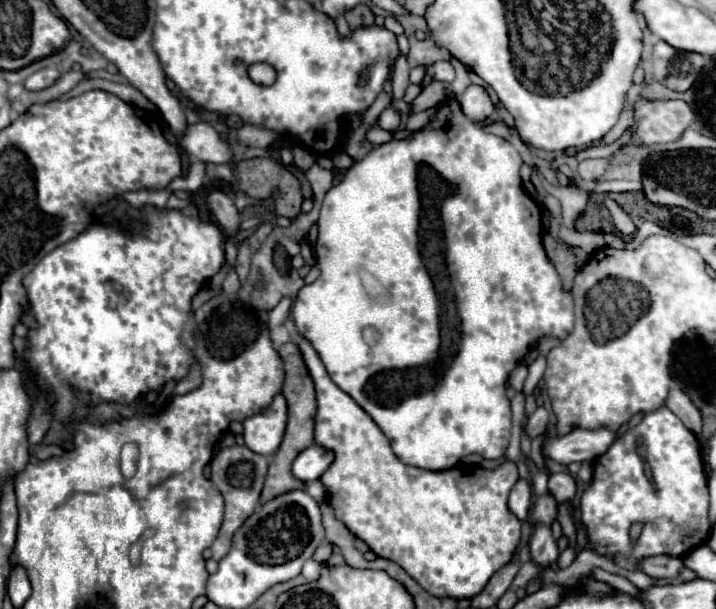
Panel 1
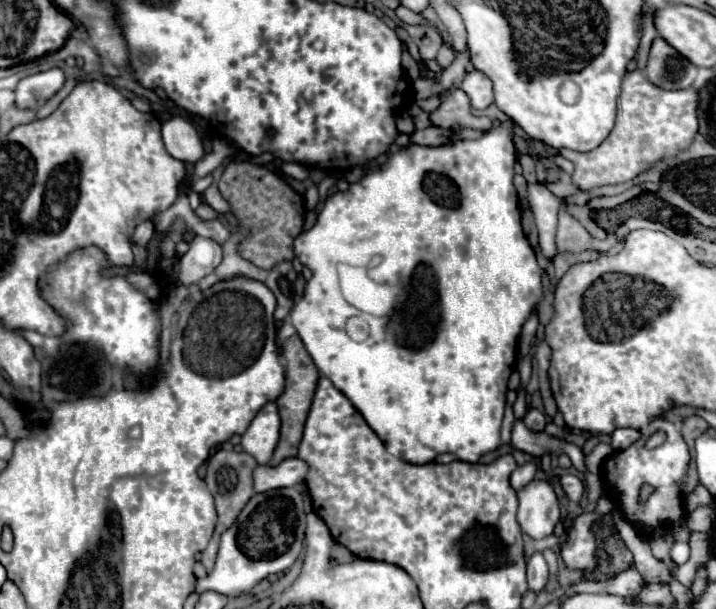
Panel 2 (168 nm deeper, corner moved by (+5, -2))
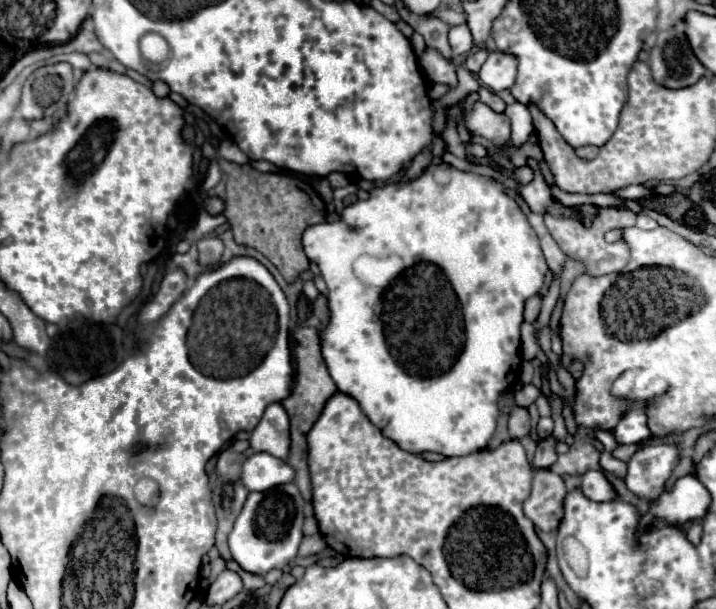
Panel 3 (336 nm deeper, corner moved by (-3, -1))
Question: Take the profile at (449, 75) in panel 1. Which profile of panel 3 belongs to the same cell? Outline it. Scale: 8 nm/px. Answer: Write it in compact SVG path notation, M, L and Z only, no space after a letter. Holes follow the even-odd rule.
M466 24L452 26L448 38L450 38L450 46L452 46L454 54L468 54L468 52L474 50L472 34L470 34L470 28Z

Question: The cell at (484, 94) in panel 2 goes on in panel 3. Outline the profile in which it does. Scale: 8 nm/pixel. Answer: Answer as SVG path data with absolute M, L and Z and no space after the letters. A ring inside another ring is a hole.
M490 52L488 60L480 68L480 82L488 86L492 92L500 92L504 88L512 88L516 80L516 66L518 58L514 54L504 54L504 52Z

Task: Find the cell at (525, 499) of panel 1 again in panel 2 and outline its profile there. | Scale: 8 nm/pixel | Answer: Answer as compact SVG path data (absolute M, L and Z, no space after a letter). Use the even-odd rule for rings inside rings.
M526 463L522 467L518 467L512 475L510 475L510 485L514 491L520 491L522 487L526 487L532 479L534 479L534 473L536 473L536 465L534 463Z

